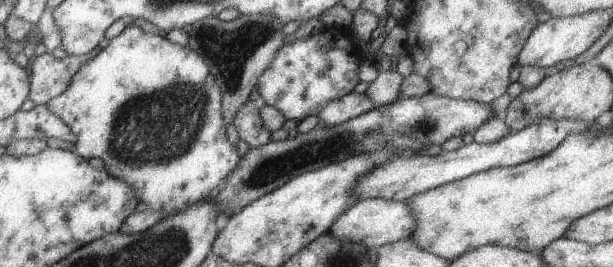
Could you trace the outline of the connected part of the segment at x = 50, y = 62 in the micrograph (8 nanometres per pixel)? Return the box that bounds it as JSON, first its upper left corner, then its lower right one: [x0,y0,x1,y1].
[29,46,102,104]

